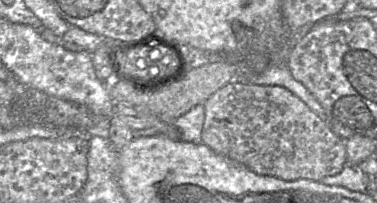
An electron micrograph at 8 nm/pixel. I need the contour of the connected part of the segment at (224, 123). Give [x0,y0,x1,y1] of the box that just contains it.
[202,80,347,181]

